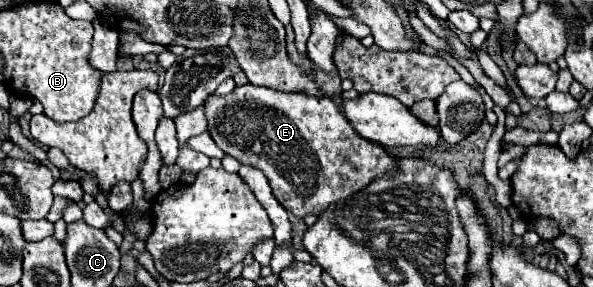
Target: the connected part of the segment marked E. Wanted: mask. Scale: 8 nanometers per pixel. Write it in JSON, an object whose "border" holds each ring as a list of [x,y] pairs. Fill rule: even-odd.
{"border":[[[244,84],[234,88],[226,96],[210,96],[204,104],[204,114],[208,120],[208,134],[224,154],[236,158],[244,166],[260,168],[272,188],[274,198],[290,210],[296,218],[306,218],[308,214],[320,216],[326,206],[344,200],[368,186],[376,176],[394,172],[394,158],[378,144],[362,140],[354,134],[352,126],[340,114],[338,106],[330,98],[308,98],[304,94],[280,92],[264,86]]]}

